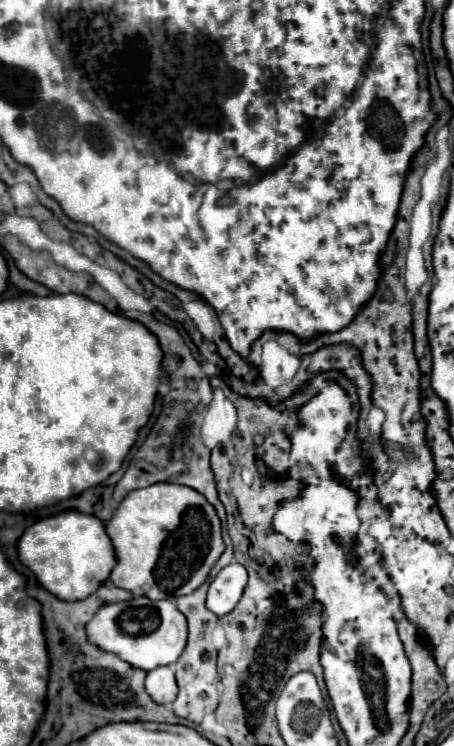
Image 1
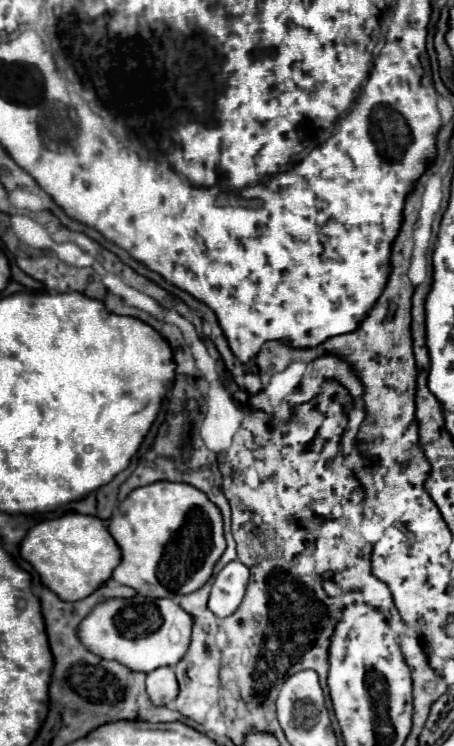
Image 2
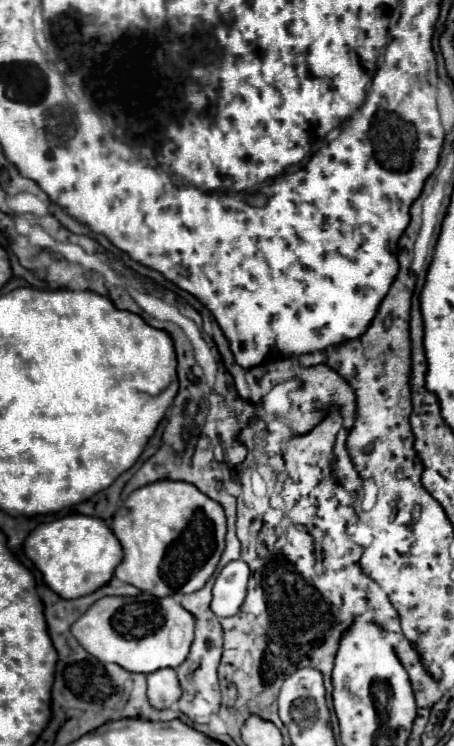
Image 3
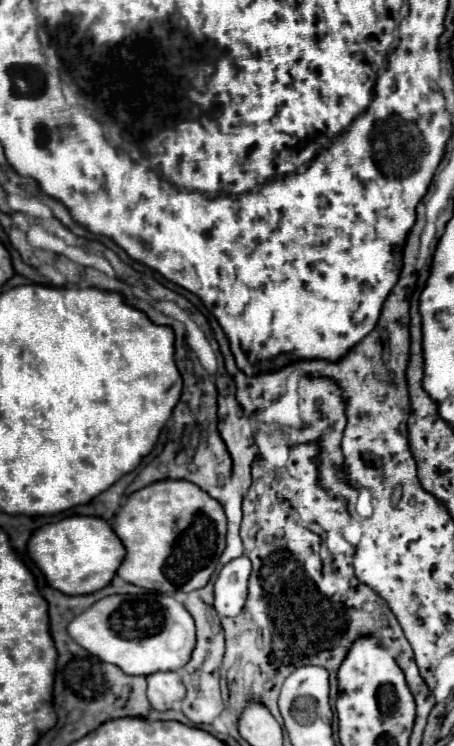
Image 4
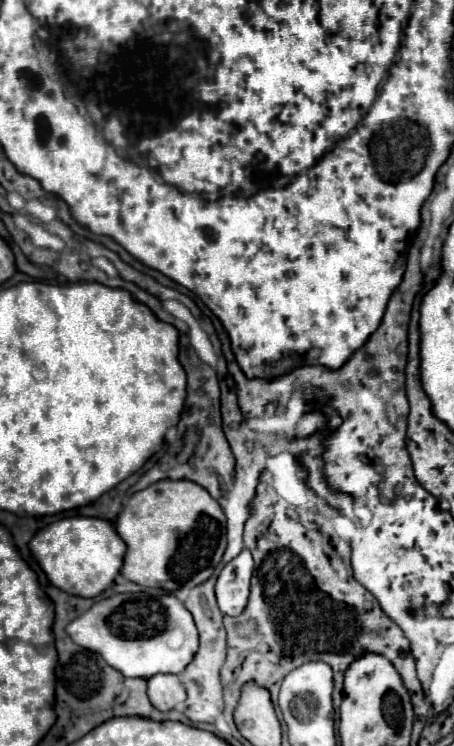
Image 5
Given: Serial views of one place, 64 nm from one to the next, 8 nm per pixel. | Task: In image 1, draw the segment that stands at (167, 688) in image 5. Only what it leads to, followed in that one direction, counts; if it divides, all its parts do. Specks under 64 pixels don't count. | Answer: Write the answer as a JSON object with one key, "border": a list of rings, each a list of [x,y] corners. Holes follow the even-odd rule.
{"border":[[[158,666],[146,676],[146,692],[156,704],[172,704],[176,698],[176,678],[170,666]]]}

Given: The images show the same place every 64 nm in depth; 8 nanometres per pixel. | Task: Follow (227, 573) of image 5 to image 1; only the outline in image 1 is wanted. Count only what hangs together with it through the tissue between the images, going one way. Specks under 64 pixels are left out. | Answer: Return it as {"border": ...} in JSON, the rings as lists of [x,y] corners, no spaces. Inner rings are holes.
{"border":[[[238,562],[228,564],[226,568],[222,568],[218,572],[218,576],[210,584],[206,608],[210,612],[214,612],[216,616],[220,616],[220,618],[226,616],[238,604],[246,582],[248,582],[246,568]]]}

